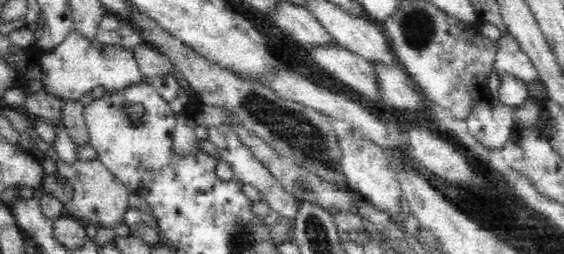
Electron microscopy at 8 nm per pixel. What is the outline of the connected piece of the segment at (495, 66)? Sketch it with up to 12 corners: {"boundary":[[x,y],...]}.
{"boundary":[[512,35],[488,74],[510,73],[524,82],[537,76],[532,60]]}

